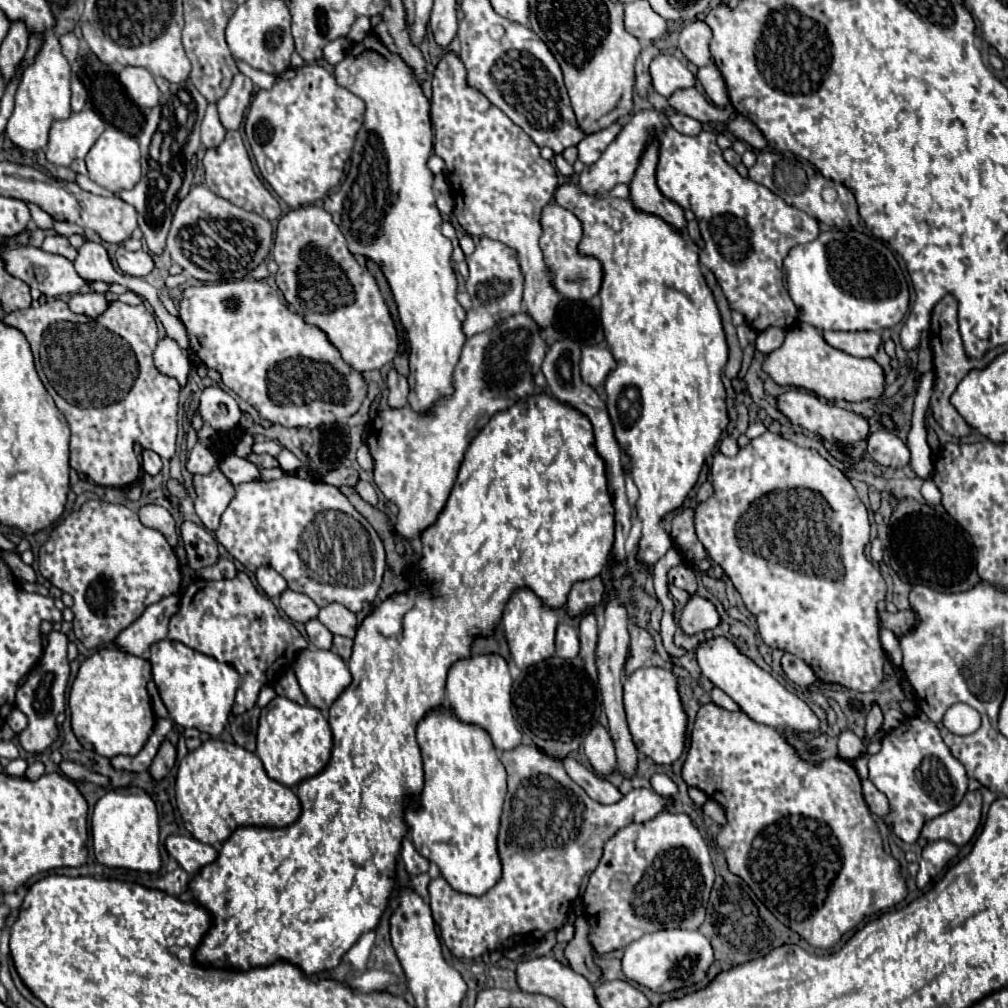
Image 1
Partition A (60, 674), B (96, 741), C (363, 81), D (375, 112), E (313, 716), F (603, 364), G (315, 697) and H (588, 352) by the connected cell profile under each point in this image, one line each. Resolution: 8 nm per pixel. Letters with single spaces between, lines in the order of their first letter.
A
B
C D
E
F H
G

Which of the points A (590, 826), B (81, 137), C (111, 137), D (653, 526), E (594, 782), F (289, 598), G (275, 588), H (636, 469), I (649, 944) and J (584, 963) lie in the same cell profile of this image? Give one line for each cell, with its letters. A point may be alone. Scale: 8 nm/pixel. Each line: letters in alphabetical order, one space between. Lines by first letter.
A
B
C
D H
E
F
G
I
J

